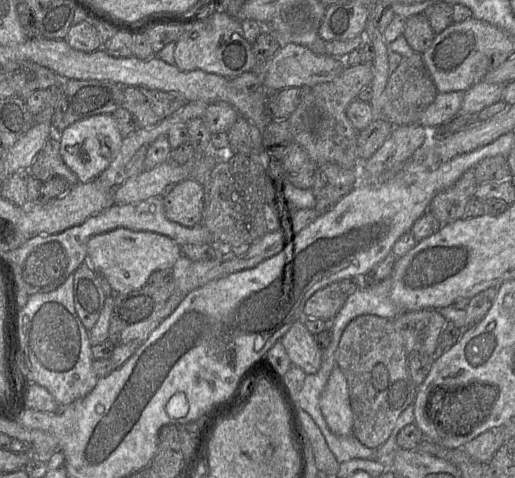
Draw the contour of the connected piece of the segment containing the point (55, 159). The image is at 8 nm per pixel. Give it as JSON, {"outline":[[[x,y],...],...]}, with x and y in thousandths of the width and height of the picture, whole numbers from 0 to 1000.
{"outline":[[[95,289],[72,322],[56,351],[60,368],[85,383],[101,370],[126,372],[136,389],[150,387],[153,377],[148,364],[134,354],[117,324],[117,299]]]}

